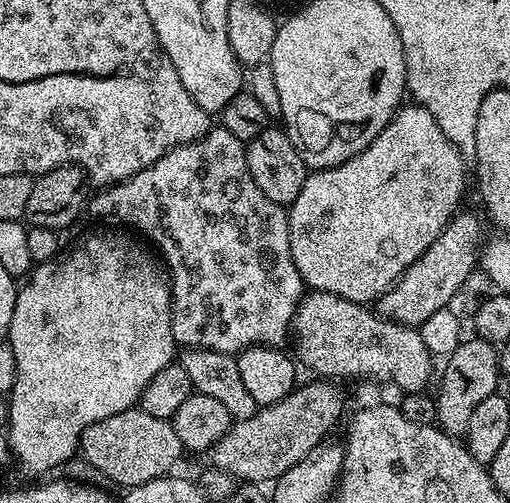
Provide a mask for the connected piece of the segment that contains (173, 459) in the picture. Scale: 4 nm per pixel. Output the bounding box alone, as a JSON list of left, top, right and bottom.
[80,407,184,487]

